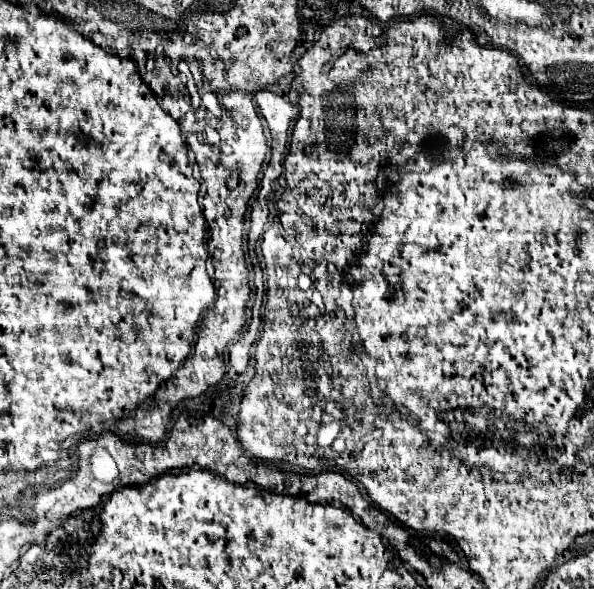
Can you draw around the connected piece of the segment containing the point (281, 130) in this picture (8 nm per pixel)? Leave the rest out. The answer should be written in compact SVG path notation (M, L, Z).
M268 90L256 92L256 104L258 104L258 108L260 108L260 112L268 124L270 134L272 134L270 163L274 165L277 171L276 166L281 165L284 159L284 146L286 144L282 144L282 142L286 142L290 122L298 116L298 106L294 106L286 98L282 98L274 92L268 92Z

